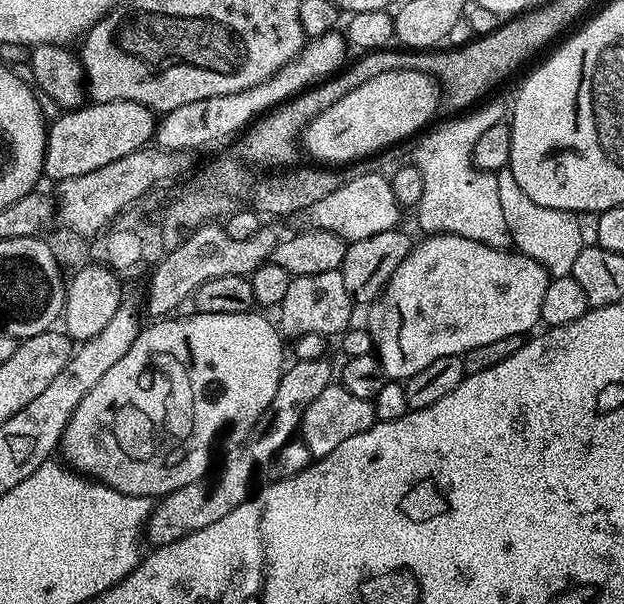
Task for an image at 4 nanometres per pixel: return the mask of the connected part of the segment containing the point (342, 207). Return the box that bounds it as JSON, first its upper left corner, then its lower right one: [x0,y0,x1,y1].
[309,174,401,244]

